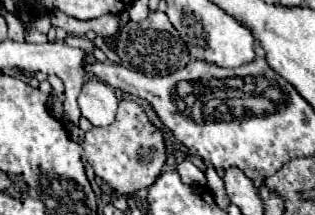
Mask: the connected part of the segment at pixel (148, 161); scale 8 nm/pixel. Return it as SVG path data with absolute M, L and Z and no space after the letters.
M131 100L119 102L113 124L85 132L83 150L85 160L91 164L95 174L103 178L113 190L125 196L149 188L165 164L165 144L161 132L147 120L145 110Z

